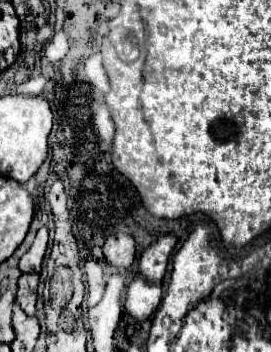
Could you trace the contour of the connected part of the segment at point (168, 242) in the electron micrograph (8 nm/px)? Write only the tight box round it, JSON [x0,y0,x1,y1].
[140,234,176,282]

